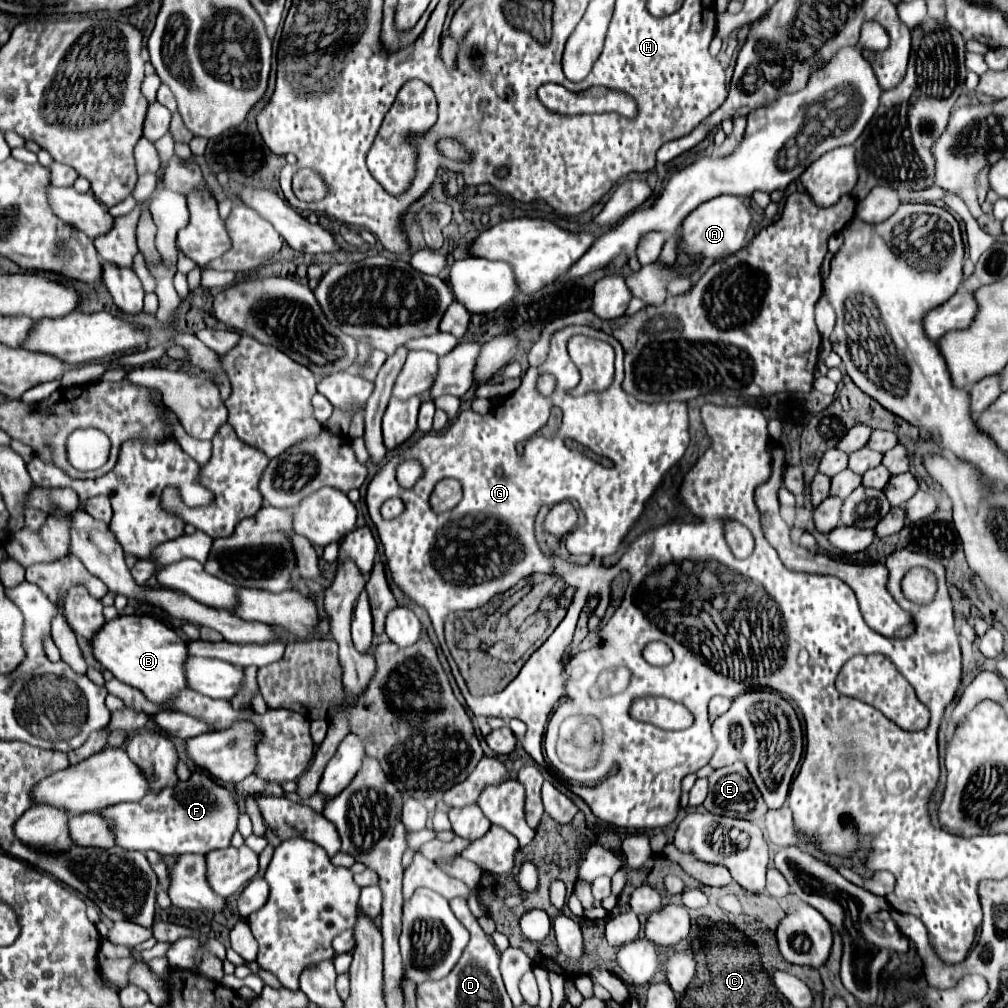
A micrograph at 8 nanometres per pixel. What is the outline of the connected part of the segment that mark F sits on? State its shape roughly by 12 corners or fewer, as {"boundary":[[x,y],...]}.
{"boundary":[[195,770],[101,814],[115,844],[165,856],[227,848],[239,802]]}

